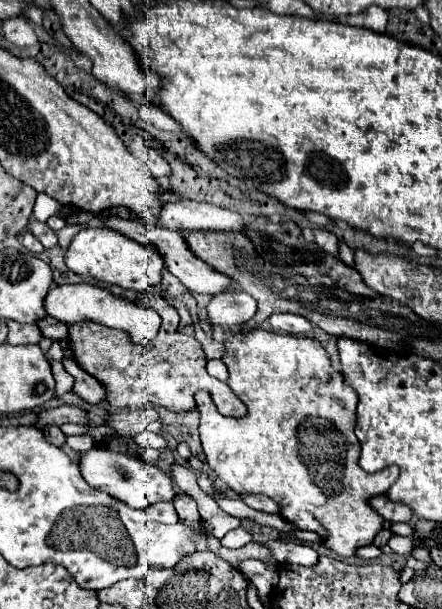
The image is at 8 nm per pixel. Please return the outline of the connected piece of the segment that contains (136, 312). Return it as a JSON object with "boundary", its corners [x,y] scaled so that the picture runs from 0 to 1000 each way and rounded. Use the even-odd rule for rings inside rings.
{"boundary":[[[181,465],[181,468],[131,468],[122,475],[109,478],[104,484],[104,514],[149,534],[158,530],[176,530],[176,527],[213,527],[222,534],[240,534],[253,540],[271,540],[285,544],[294,550],[294,557],[312,567],[335,567],[357,540],[362,540],[362,517],[348,507],[330,507],[330,504],[312,504],[276,488],[262,488],[253,481],[244,481],[240,475],[199,468],[199,465]]]}

